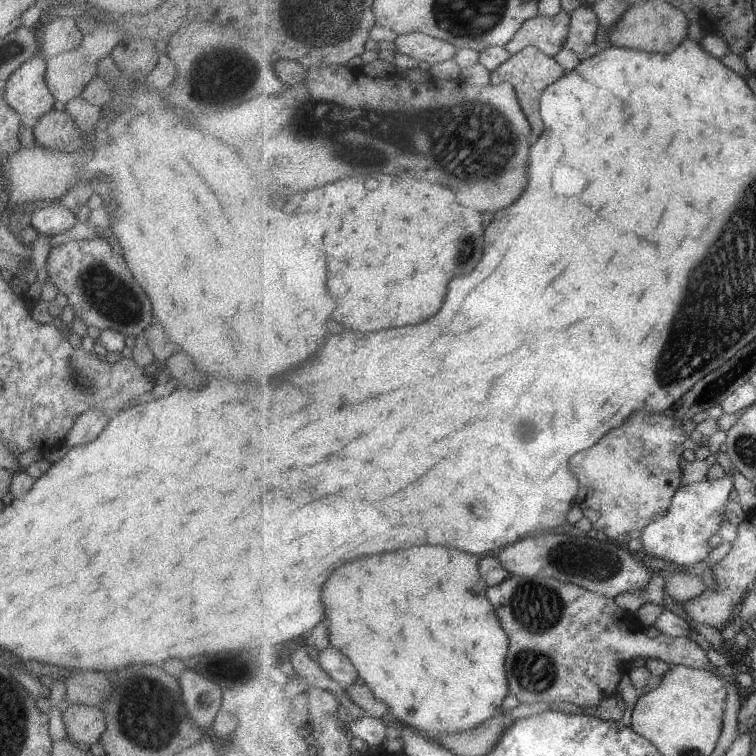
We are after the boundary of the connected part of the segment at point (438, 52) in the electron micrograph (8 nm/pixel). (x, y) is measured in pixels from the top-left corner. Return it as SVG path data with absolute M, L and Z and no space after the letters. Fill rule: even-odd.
M425 33L400 35L395 41L398 44L398 52L420 61L422 65L425 62L433 65L455 59L460 52L454 44Z

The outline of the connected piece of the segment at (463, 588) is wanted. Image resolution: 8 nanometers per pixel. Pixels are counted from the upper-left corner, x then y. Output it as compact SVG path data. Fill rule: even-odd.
M422 546L348 562L324 586L328 618L332 618L333 645L356 664L376 696L390 704L397 720L434 737L448 732L470 732L500 716L510 692L506 672L510 636L488 598L488 584L482 578L480 562L482 556L462 550Z

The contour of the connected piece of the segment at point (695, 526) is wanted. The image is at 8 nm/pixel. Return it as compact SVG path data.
M732 472L726 477L719 480L702 480L691 484L684 484L677 496L673 499L671 512L662 519L655 521L648 526L647 531L643 533L643 544L645 548L643 554L661 557L662 560L671 561L676 565L692 565L698 566L702 560L708 556L710 550L710 540L715 534L718 535L720 528L728 516L728 504L730 504L730 494L734 490L734 480Z

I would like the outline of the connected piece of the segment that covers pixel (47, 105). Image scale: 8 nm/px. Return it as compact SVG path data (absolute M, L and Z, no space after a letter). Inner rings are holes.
M30 56L6 82L4 100L25 121L33 122L54 109L56 100L46 83L45 58Z

